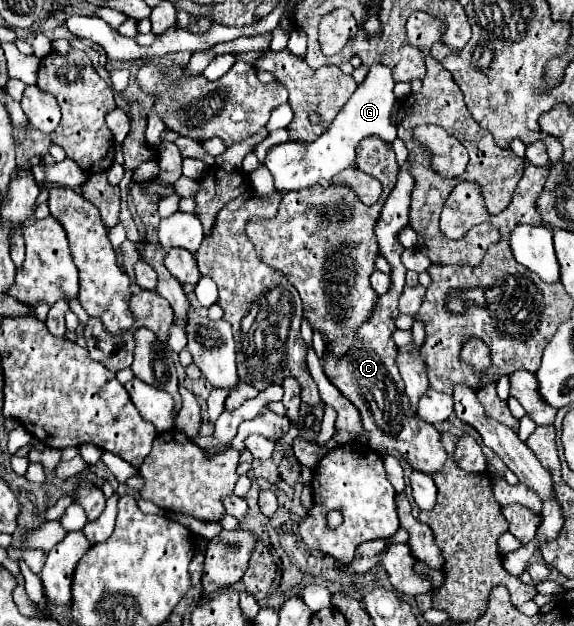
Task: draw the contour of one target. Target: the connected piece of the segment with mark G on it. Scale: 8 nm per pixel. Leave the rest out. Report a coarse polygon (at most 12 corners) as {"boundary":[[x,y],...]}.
{"boundary":[[371,65],[331,127],[313,143],[267,153],[277,191],[329,185],[355,147],[393,143],[395,79]]}

